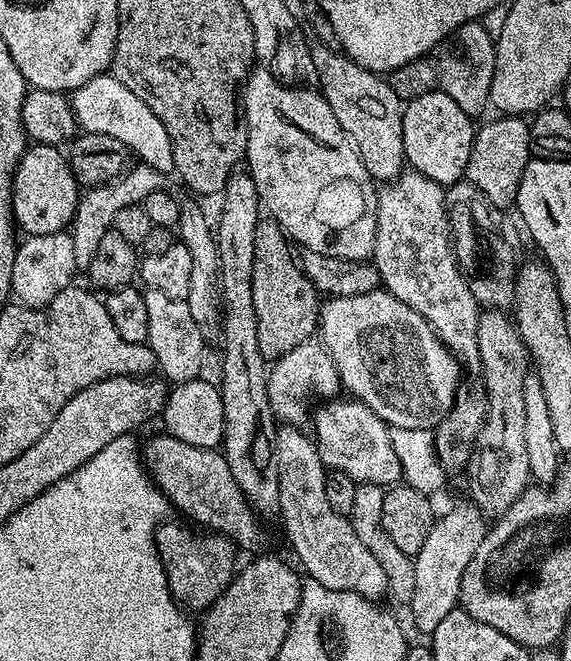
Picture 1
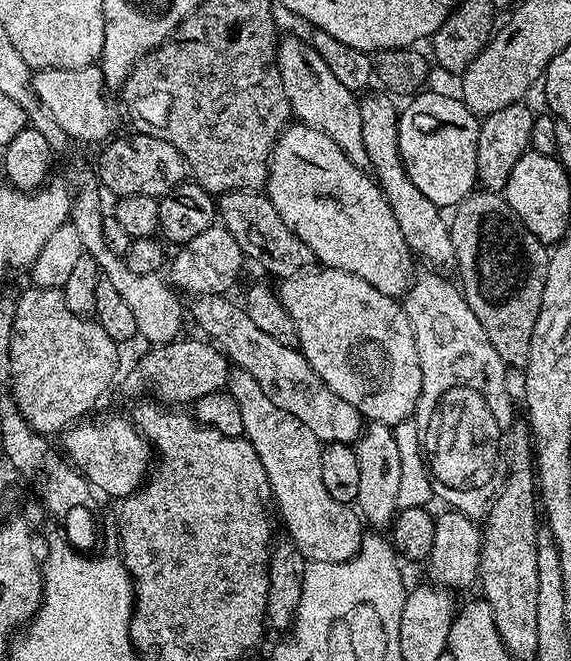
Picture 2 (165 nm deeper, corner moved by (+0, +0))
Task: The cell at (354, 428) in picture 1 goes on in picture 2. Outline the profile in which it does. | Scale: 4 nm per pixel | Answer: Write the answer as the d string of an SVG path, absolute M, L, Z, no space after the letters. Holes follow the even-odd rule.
M224 294L208 295L199 296L192 302L194 304L192 308L190 306L190 316L191 319L193 316L200 326L203 331L201 333L206 335L235 367L246 370L246 374L250 374L250 378L254 378L254 382L262 386L266 398L270 398L270 402L274 402L278 410L294 414L294 418L298 418L302 426L314 430L321 442L352 444L359 440L366 424L360 411L350 406L346 398L338 398L338 394L334 394L334 390L330 390L322 382L322 378L314 374L310 362L306 362L299 347L286 346L278 342L278 338L270 338L270 334L258 330L258 326L250 322L247 307L240 305L239 308L234 301L228 299L232 298Z

